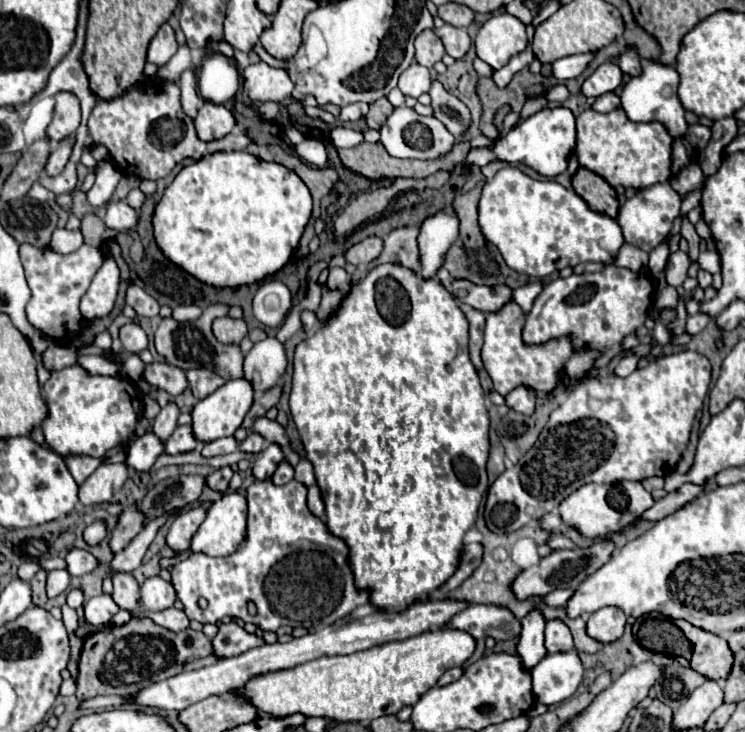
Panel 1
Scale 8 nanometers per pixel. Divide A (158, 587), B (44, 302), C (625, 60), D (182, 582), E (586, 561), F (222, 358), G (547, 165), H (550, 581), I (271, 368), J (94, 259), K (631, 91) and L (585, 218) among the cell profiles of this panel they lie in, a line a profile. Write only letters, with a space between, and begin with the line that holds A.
A
B J
C
D
E H
F
G
I
K
L

